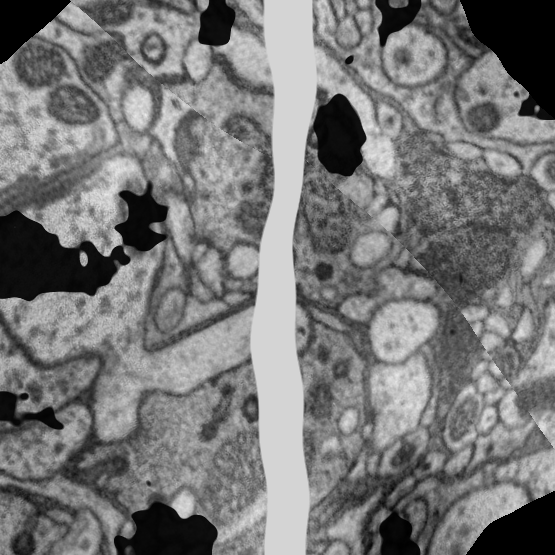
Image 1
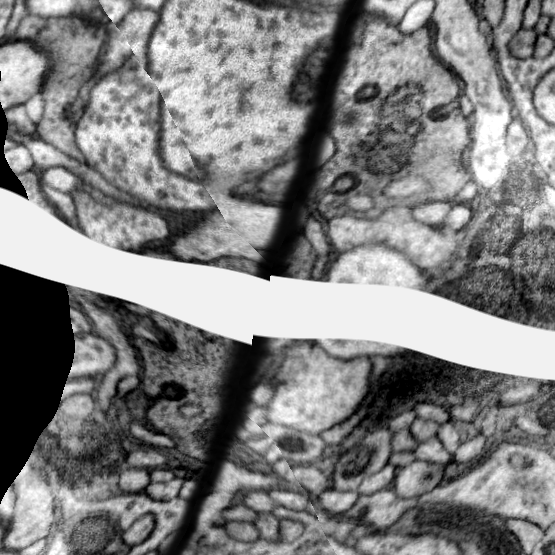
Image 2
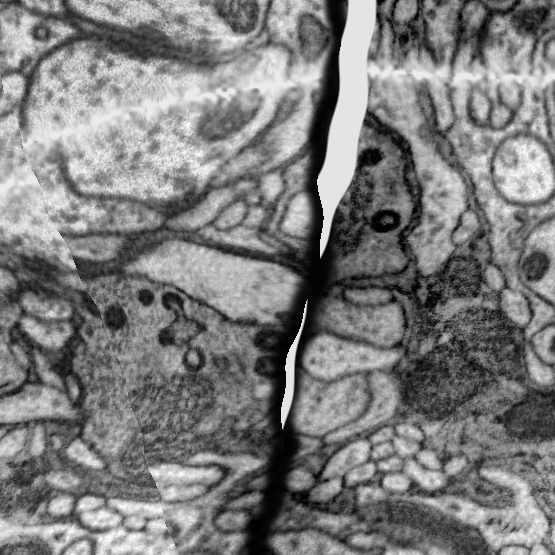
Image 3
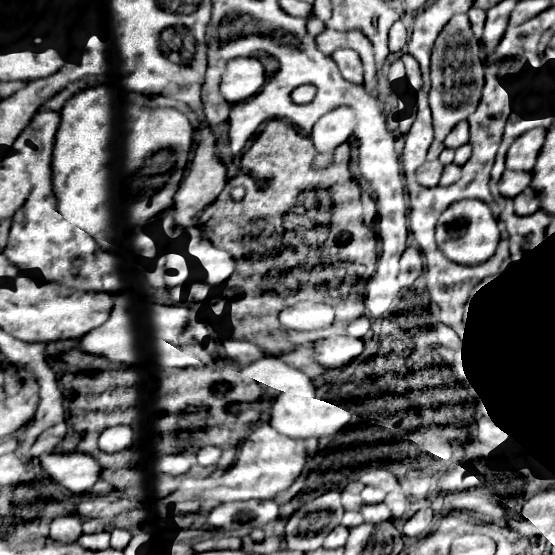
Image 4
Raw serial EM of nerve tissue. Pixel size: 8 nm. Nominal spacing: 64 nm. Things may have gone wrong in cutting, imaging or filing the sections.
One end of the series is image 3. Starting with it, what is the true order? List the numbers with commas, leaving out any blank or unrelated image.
3, 2, 1, 4

